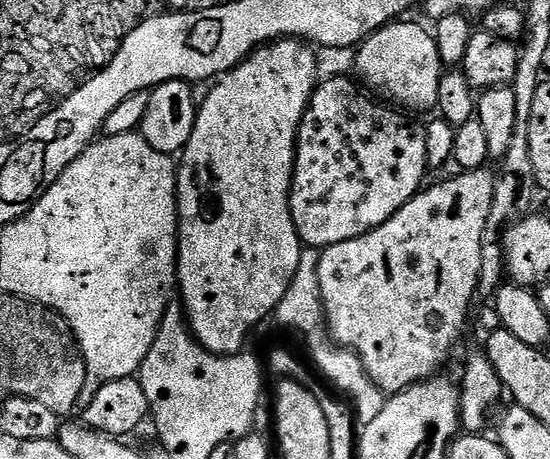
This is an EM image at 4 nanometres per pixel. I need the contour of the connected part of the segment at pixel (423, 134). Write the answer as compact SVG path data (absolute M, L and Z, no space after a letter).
M335 76L333 80L320 80L318 87L312 97L311 105L308 109L307 117L302 125L302 131L298 137L298 155L296 157L296 175L292 186L292 210L296 218L296 229L300 234L301 241L305 245L308 244L317 250L323 250L334 246L338 242L346 242L350 238L358 238L362 234L366 234L370 230L374 230L378 226L385 224L390 218L394 218L394 214L398 214L398 210L402 210L402 206L406 206L406 202L410 202L415 198L416 193L425 187L424 175L428 176L430 169L428 166L428 129L422 123L411 120L411 115L405 114L403 111L395 112L392 108L387 108L384 104L379 104L376 100L371 100L367 96L365 89L352 81L348 76Z

